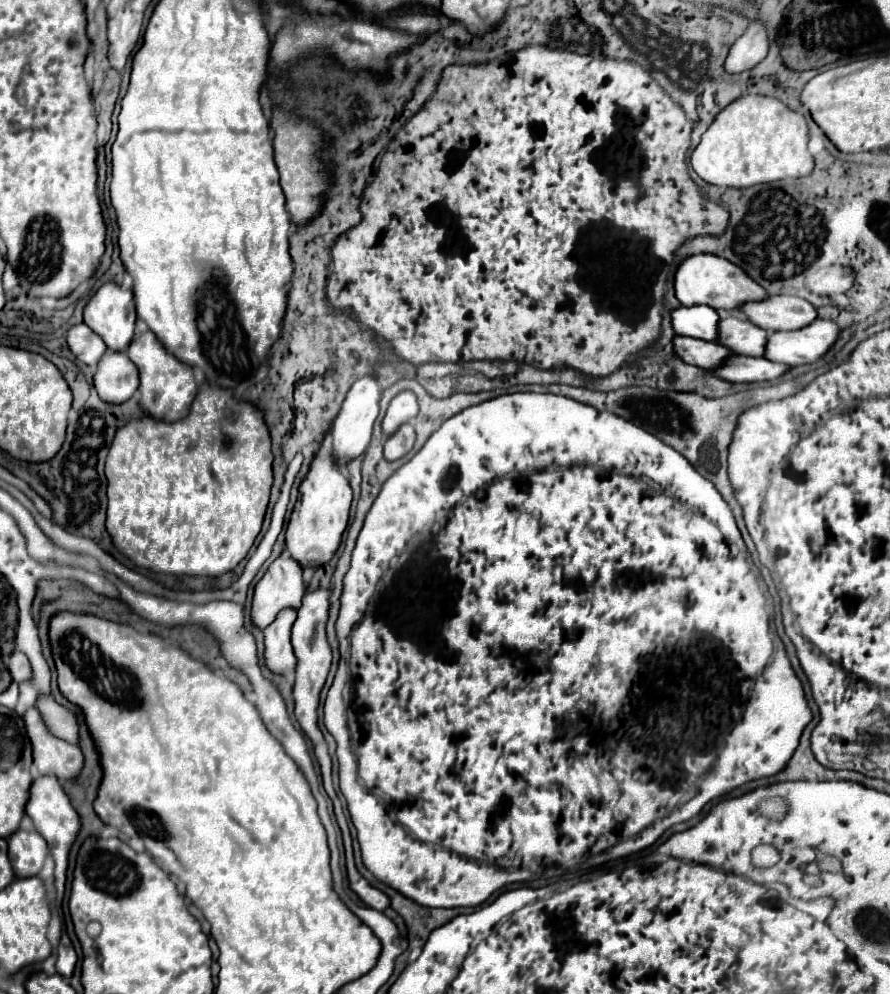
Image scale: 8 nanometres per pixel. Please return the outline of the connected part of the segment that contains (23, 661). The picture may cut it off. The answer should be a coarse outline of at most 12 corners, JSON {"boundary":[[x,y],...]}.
{"boundary":[[13,652],[9,670],[15,682],[31,680],[29,658]]}

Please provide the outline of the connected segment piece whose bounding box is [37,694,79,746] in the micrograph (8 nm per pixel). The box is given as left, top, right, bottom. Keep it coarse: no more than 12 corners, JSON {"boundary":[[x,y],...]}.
{"boundary":[[51,694],[37,708],[51,734],[79,746],[79,722]]}

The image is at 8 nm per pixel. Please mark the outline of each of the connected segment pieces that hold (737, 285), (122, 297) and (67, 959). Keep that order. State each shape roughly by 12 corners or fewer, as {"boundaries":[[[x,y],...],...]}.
{"boundaries":[[[687,256],[675,274],[683,306],[735,310],[767,292],[721,256]],[[103,284],[85,306],[85,324],[109,350],[135,330],[133,292]],[[59,946],[57,970],[71,978],[77,964],[73,946]]]}

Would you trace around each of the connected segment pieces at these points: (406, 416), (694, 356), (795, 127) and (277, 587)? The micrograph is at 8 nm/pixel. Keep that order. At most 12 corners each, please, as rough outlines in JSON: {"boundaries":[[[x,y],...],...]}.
{"boundaries":[[[409,390],[391,400],[383,418],[385,434],[393,434],[419,412],[417,396]],[[679,336],[673,348],[687,364],[713,370],[731,354],[717,342]],[[745,94],[691,152],[733,188],[813,170],[803,114]],[[285,552],[255,586],[251,618],[267,628],[299,608],[303,568]]]}

